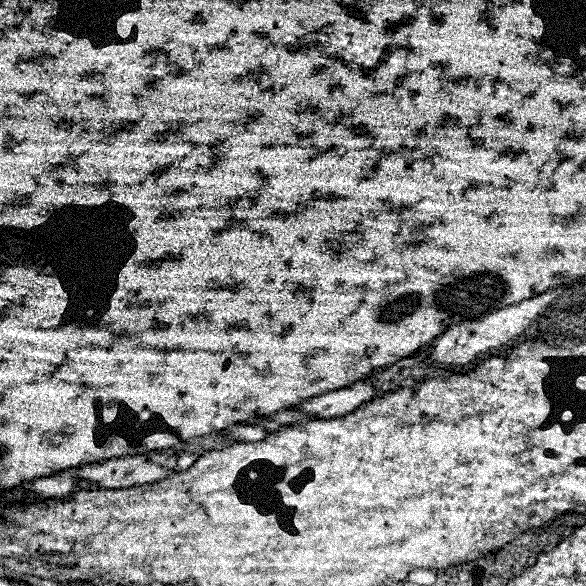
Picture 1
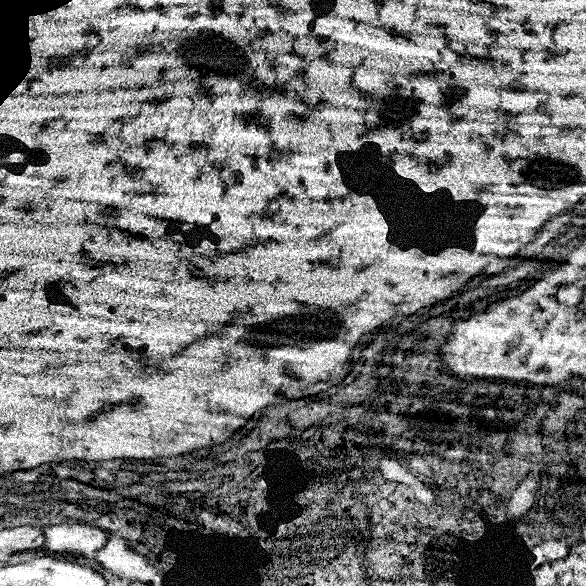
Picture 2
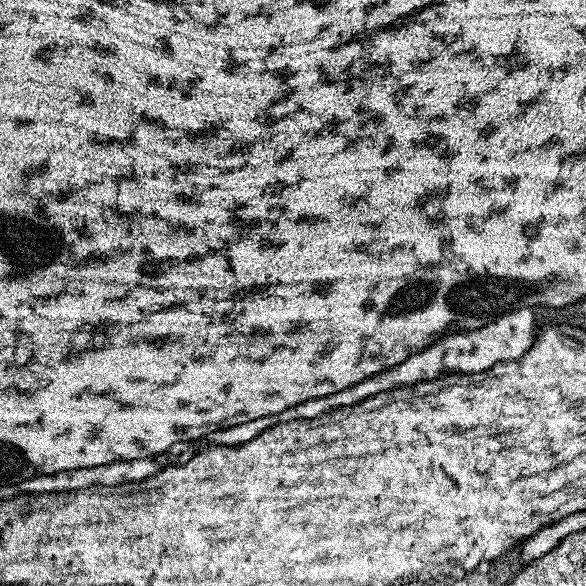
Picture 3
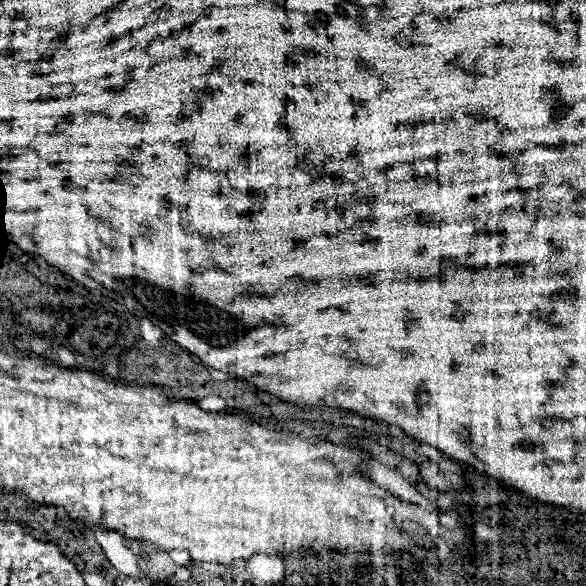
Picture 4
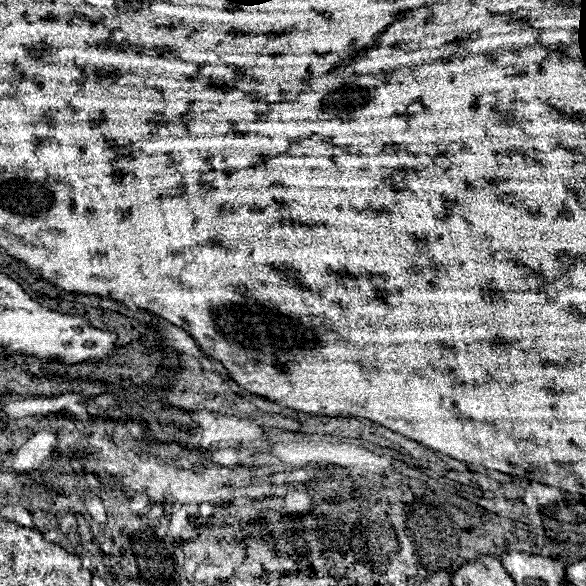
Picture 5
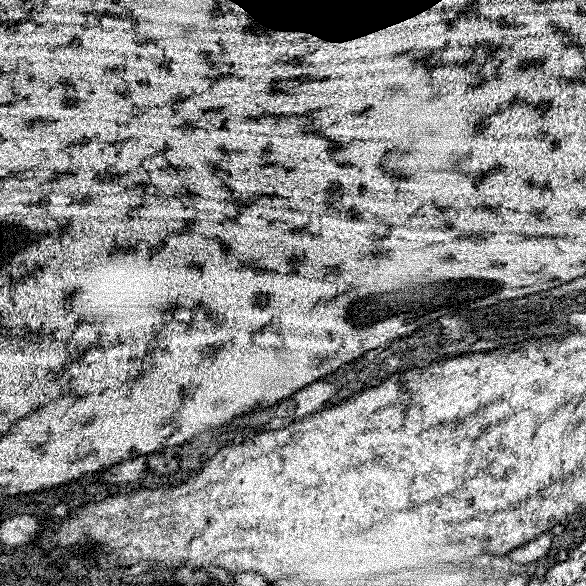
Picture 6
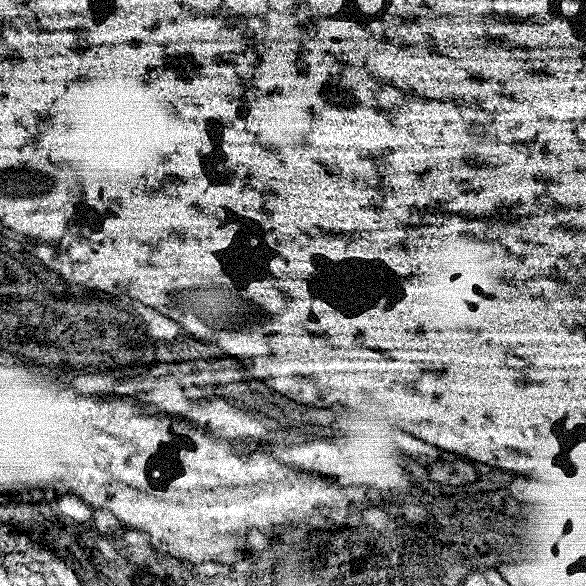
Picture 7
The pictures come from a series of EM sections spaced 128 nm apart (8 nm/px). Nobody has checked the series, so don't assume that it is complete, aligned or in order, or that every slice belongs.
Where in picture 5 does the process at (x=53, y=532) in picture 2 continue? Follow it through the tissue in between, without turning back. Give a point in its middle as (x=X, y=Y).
(x=519, y=565)

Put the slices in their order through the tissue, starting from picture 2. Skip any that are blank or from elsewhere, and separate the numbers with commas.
2, 5, 7, 4, 6, 1, 3

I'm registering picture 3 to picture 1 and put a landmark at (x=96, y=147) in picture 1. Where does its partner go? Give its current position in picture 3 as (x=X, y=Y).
(x=84, y=127)

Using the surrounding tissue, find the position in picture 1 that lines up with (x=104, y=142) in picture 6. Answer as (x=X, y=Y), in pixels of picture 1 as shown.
(x=104, y=147)

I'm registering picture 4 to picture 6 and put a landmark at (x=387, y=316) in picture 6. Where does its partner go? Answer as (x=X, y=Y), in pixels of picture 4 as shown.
(x=183, y=327)

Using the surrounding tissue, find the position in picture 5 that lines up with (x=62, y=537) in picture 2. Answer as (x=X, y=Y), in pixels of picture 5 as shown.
(x=537, y=560)

